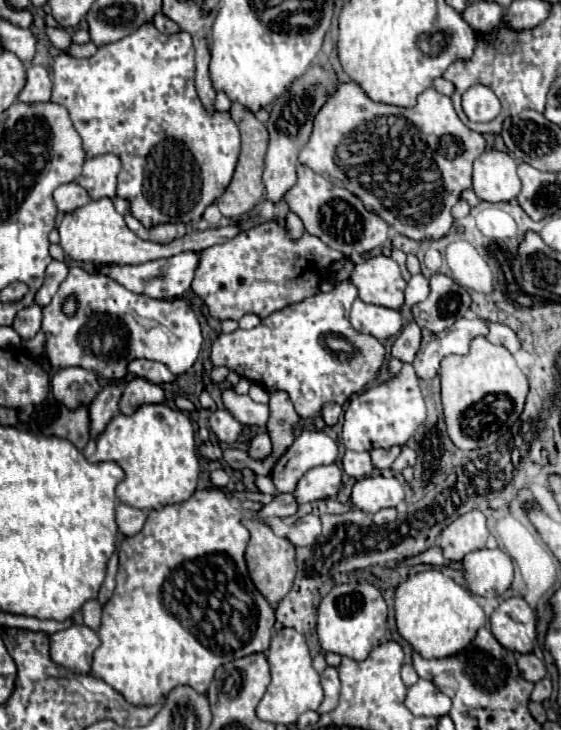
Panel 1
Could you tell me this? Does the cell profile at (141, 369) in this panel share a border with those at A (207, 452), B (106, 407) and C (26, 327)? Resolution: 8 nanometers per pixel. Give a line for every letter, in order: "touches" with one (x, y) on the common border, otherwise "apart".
A: apart
B: apart
C: apart

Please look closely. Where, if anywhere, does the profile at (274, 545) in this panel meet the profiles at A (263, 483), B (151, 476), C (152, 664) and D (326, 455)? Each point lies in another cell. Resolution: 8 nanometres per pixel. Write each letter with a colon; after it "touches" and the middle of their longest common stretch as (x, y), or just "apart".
A: apart
B: apart
C: touches (247, 567)
D: apart

